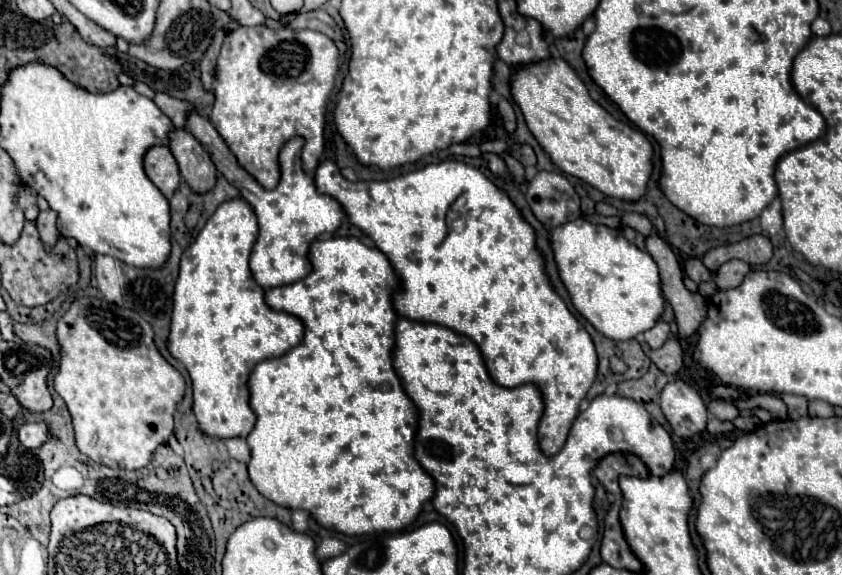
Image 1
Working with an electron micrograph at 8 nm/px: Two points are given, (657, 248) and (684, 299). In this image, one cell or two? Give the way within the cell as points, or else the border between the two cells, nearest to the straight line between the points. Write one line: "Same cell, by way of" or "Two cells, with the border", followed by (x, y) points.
Same cell, by way of (675, 271)

